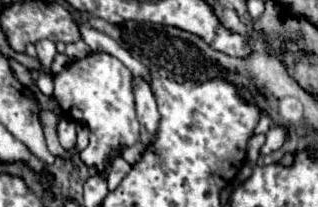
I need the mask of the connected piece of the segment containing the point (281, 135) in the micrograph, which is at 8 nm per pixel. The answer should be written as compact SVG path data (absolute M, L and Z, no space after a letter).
M278 125L278 127L272 127L268 133L266 133L266 143L262 147L262 155L268 155L270 151L276 151L284 145L284 141L288 139L288 129Z

